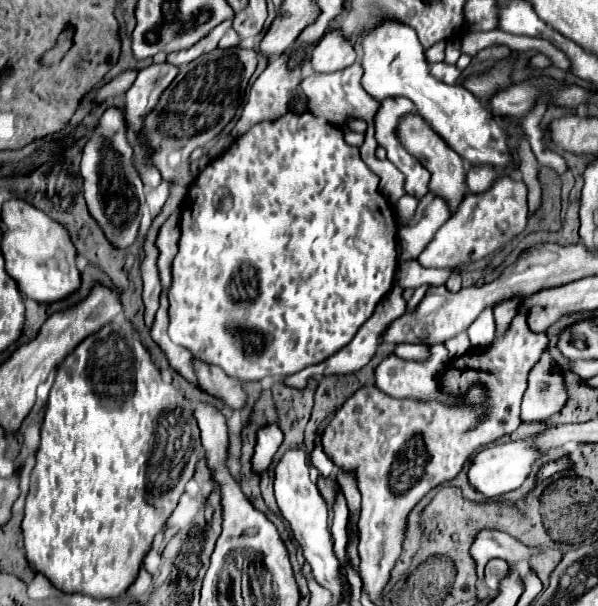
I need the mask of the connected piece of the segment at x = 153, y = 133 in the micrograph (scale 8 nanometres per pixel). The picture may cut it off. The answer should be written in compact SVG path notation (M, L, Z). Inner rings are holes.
M228 48L228 50L212 50L210 54L200 56L196 62L190 62L180 68L174 82L168 86L168 90L162 94L158 106L154 112L146 116L146 138L150 142L150 148L154 150L152 162L160 168L164 180L172 182L170 190L170 202L164 204L162 214L158 220L152 222L144 236L144 258L142 258L142 280L144 280L144 322L150 328L154 324L154 314L158 310L158 298L160 298L160 280L158 280L158 268L156 268L156 246L154 238L162 222L168 218L168 214L176 212L180 208L180 202L184 200L184 188L188 182L194 180L194 174L190 170L190 154L198 146L206 146L216 134L222 132L222 128L236 116L236 110L242 106L246 96L246 86L256 70L256 52L244 50L244 48Z

